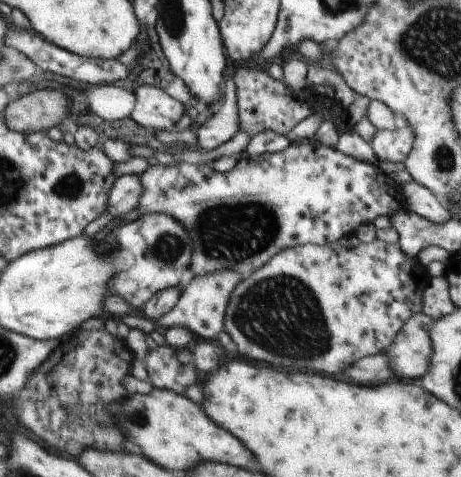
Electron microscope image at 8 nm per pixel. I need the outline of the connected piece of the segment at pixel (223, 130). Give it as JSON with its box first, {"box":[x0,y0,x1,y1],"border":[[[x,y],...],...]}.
{"box":[197,77,239,151],"border":[[[225,77],[222,81],[225,99],[219,111],[207,119],[197,129],[197,144],[203,151],[211,151],[233,138],[239,132],[239,107],[237,105],[234,79]]]}

